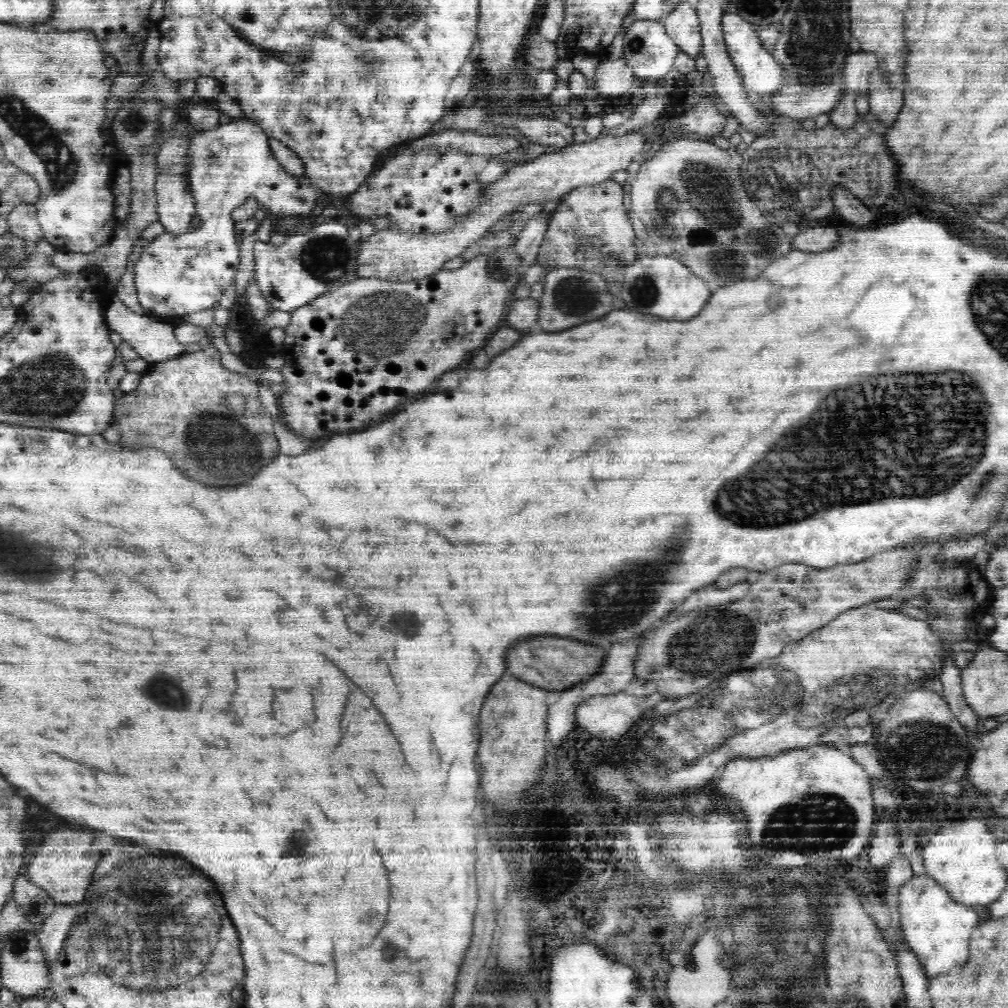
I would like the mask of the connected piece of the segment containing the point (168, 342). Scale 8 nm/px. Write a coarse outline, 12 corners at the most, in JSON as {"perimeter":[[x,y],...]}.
{"perimeter":[[106,304],[110,332],[148,363],[185,352],[172,321]]}

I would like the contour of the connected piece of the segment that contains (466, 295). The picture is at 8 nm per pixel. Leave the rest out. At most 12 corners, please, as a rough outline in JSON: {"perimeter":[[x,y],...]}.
{"perimeter":[[494,248],[290,312],[281,419],[376,426],[506,316]]}

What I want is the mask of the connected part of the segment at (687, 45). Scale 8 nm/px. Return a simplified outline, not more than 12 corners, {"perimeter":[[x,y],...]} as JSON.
{"perimeter":[[682,1],[657,20],[694,60],[702,50],[696,6]]}

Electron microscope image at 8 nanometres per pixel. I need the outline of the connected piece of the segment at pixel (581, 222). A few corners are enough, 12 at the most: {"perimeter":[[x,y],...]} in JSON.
{"perimeter":[[624,187],[559,202],[536,263],[622,281],[635,259]]}

